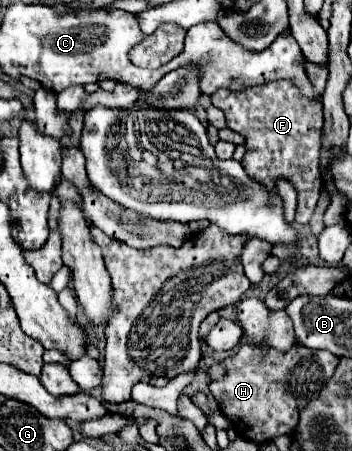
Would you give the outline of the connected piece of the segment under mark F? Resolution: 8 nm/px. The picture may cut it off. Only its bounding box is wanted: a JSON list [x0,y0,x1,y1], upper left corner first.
[212,80,324,224]

